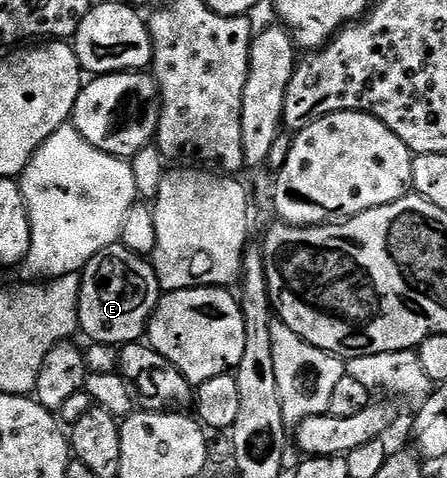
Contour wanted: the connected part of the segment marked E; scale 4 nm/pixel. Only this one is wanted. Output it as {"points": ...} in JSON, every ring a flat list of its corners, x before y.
{"points":[[116,245,107,247,93,261,89,261,81,272,81,293,79,294,79,325,82,334,88,335,88,340,97,343,137,343,146,336,147,320,155,312,159,304,161,288,155,268,144,256,134,255,127,247]]}

